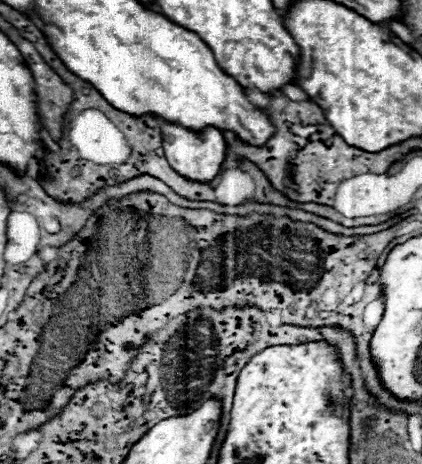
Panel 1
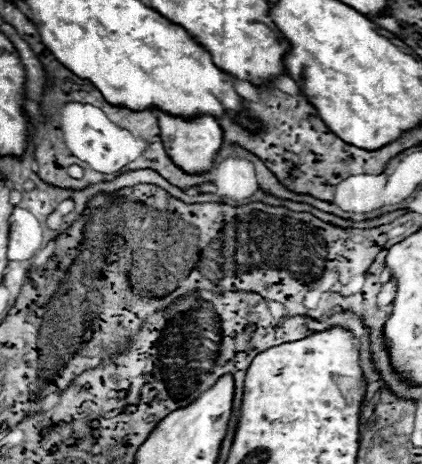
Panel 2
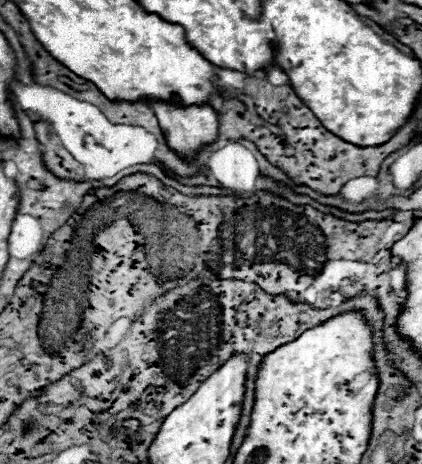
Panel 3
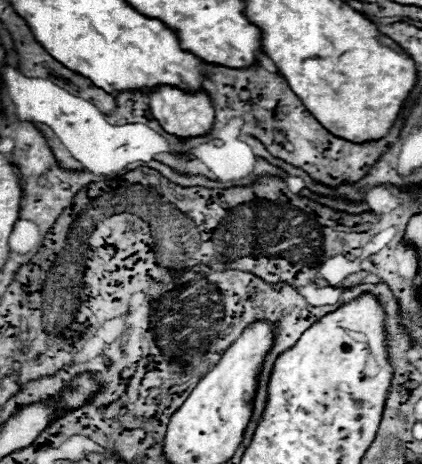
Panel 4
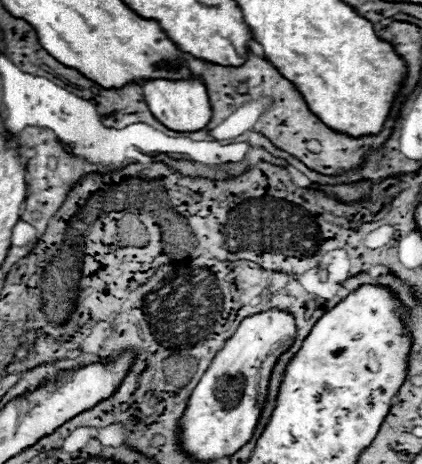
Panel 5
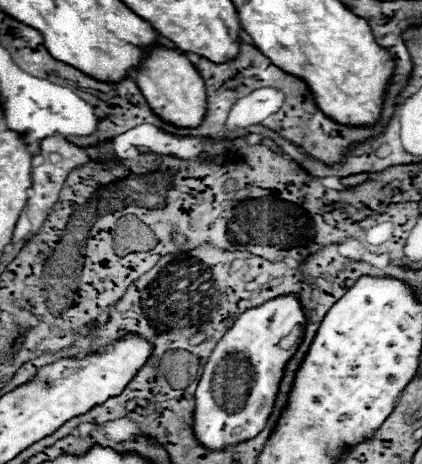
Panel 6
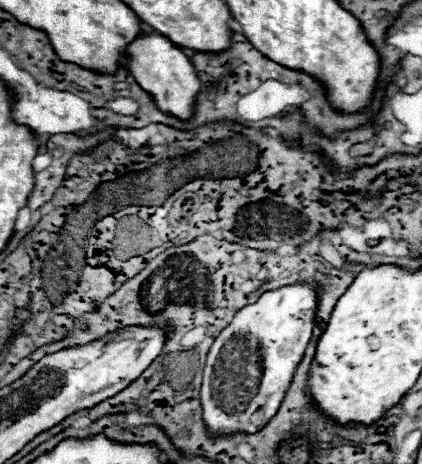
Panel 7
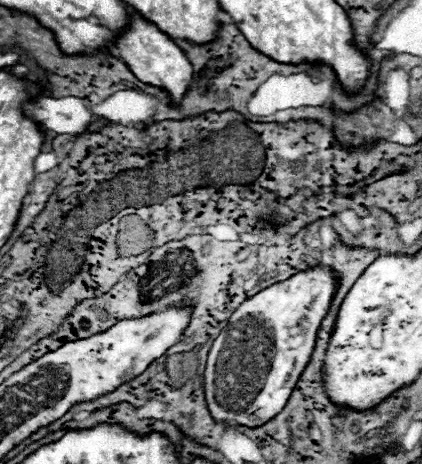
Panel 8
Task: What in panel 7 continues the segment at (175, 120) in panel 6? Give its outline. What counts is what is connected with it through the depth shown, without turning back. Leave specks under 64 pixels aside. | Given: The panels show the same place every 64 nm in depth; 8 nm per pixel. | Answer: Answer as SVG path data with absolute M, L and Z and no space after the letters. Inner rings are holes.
M160 34L140 36L128 46L128 54L130 54L128 72L136 78L140 88L146 90L154 98L158 110L180 120L190 120L194 116L196 98L202 90L200 78L190 58L182 50L178 50L178 46L172 46L172 42L168 42L168 38Z

